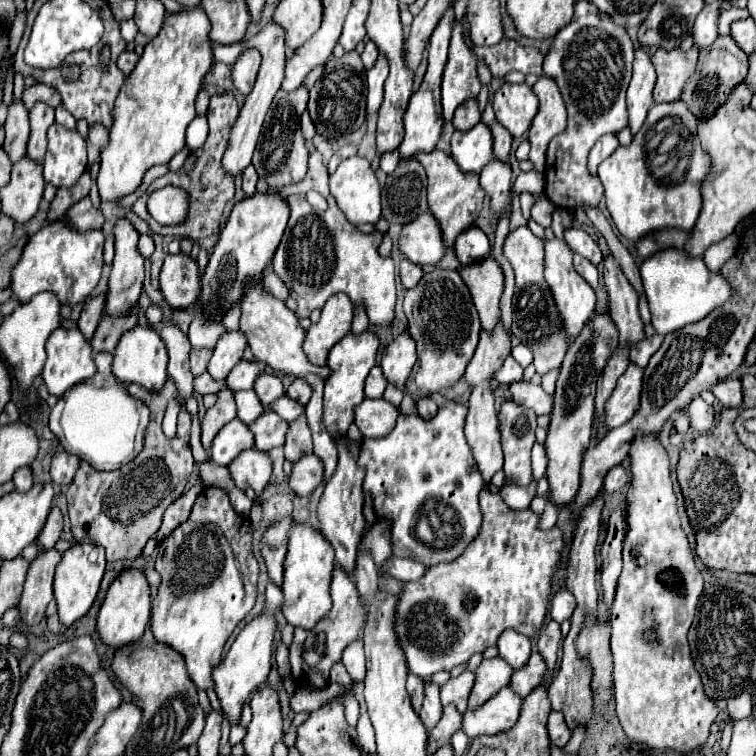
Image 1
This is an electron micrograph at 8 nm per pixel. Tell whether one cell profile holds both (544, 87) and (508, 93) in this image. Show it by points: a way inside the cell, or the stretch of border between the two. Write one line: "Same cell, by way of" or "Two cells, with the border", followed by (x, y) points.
Two cells, with the border (527, 136), (539, 109), (539, 99), (535, 96), (532, 88)

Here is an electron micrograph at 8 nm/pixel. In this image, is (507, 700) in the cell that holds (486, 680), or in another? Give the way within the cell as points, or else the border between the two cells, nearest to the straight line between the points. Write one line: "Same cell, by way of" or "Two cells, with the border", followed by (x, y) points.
Two cells, with the border (467, 711), (478, 711), (480, 707), (483, 707), (483, 704), (487, 703), (487, 700), (498, 695), (503, 688), (510, 685)

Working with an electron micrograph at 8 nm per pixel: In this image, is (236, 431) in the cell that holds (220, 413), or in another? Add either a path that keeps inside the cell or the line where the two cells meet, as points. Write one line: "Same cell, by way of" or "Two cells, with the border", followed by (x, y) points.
Two cells, with the border (209, 452), (212, 448), (213, 440), (221, 431), (221, 428), (231, 423), (231, 420), (237, 417)

